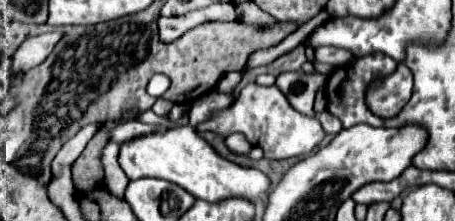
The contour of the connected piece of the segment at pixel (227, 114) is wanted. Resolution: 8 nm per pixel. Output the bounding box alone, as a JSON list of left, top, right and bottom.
[198,84,324,160]

